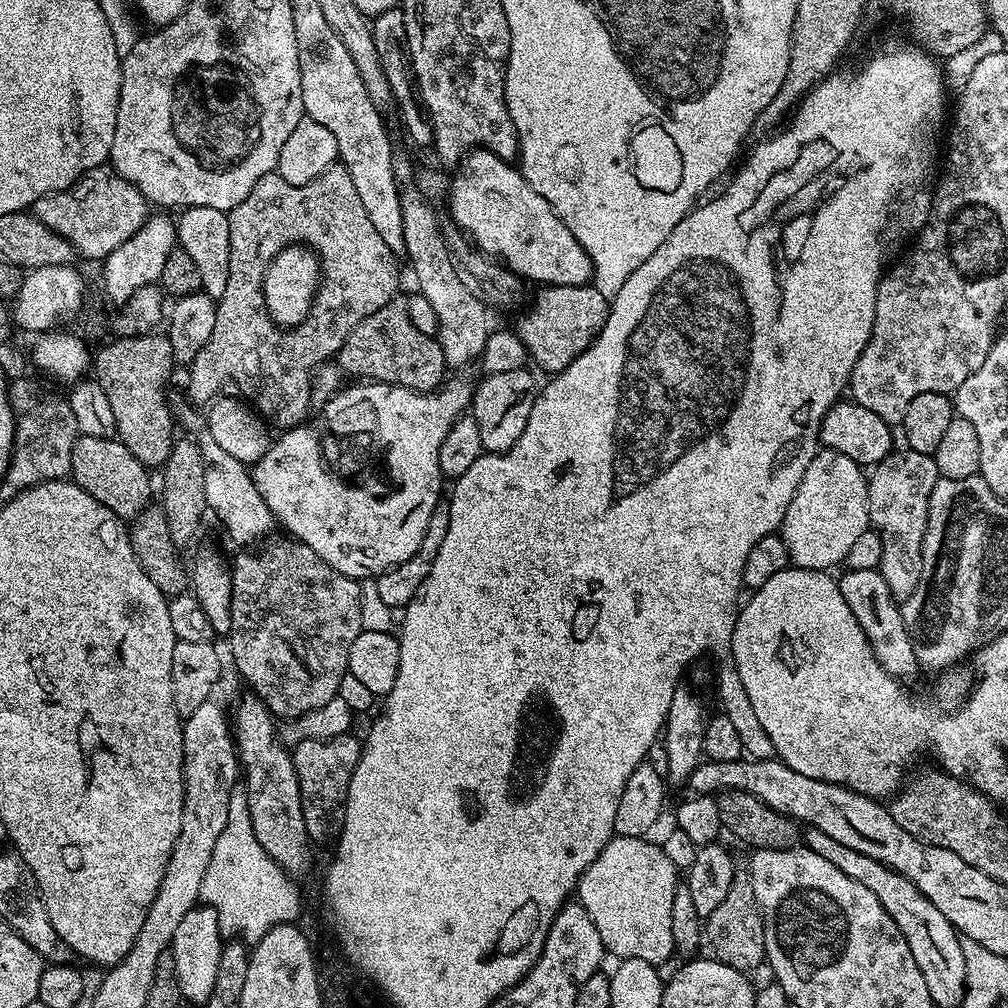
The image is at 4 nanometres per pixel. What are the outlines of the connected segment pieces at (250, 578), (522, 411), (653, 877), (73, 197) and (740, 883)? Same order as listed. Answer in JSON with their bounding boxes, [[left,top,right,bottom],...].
[[226,538,362,722],[470,367,538,453],[578,835,678,966],[30,166,150,262],[702,874,765,974]]

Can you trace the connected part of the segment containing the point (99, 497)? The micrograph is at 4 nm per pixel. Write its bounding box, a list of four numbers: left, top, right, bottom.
[70,435,154,522]

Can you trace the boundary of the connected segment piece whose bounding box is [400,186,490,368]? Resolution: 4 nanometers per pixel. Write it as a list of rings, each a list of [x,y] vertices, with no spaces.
[[[419,187],[400,189],[405,255],[408,256],[418,282],[419,295],[424,296],[438,314],[437,340],[443,350],[445,363],[460,368],[483,355],[488,341],[487,305],[476,298],[460,281],[447,248],[447,237],[440,228],[440,220],[429,201],[420,193]]]

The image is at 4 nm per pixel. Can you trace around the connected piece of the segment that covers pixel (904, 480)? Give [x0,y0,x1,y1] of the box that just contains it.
[868,447,942,602]

